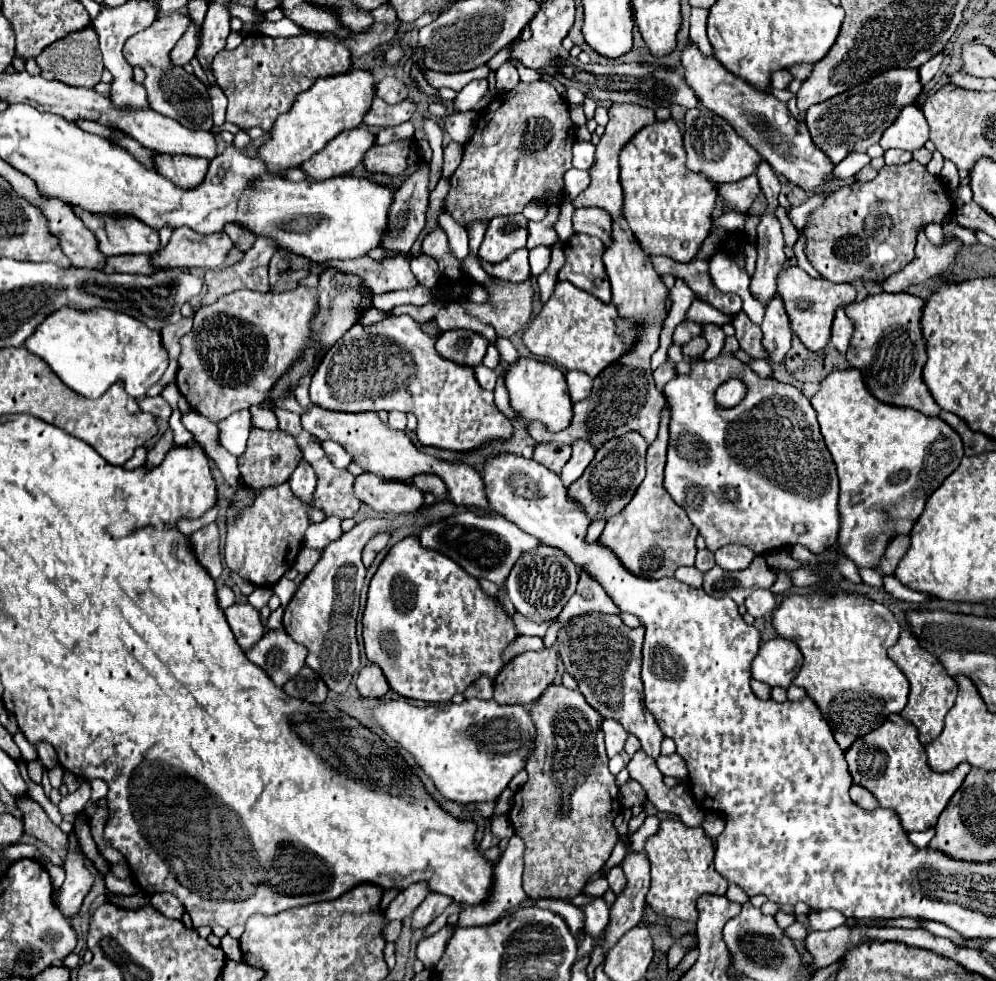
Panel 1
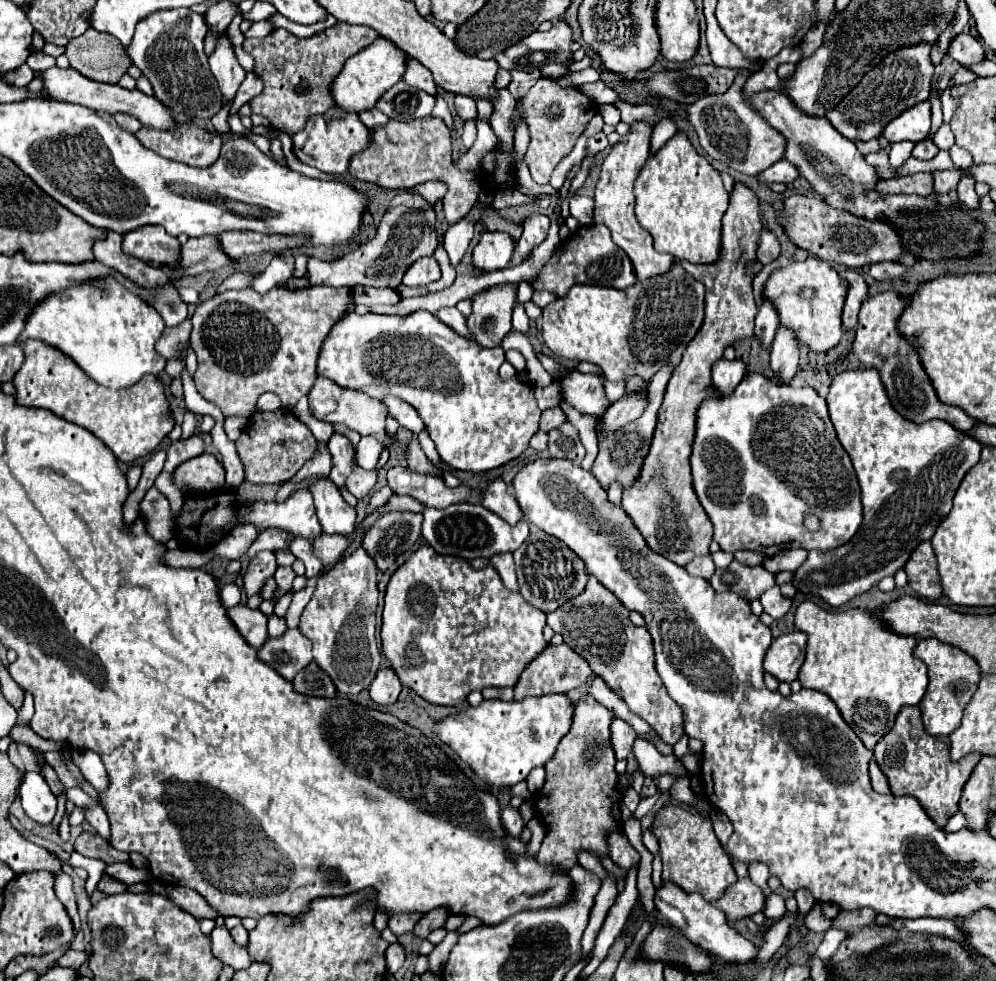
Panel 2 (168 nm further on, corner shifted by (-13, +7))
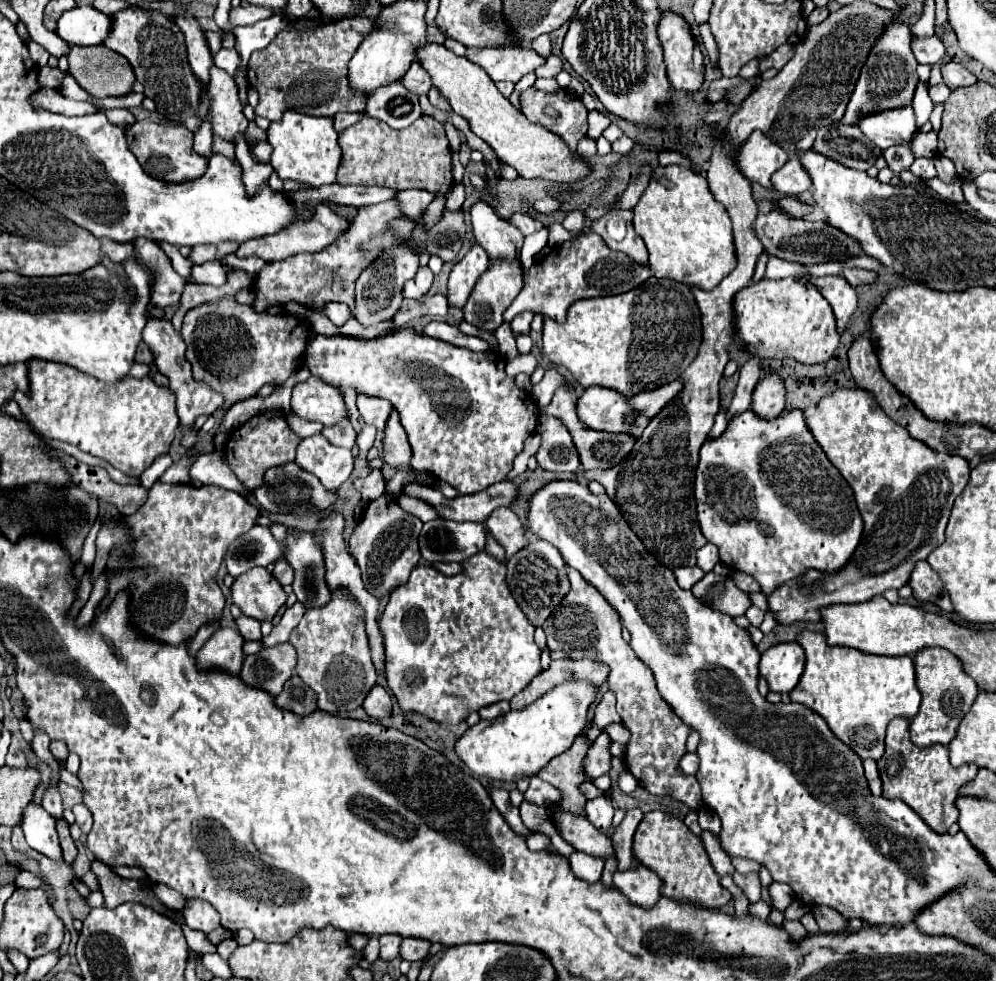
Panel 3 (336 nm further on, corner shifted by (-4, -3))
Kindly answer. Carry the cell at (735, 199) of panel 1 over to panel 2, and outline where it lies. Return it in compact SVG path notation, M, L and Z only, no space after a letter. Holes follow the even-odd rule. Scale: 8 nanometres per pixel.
M780 159L778 163L774 163L772 167L768 167L766 171L762 171L760 175L756 175L758 183L768 187L770 183L792 183L800 173L796 171L796 167L792 163L788 163L786 159Z

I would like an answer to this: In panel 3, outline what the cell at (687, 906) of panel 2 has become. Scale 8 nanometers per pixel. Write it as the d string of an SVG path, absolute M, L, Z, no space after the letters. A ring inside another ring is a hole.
M645 865L631 867L627 871L613 873L613 885L629 897L631 903L641 905L645 909L653 907L661 897L661 879Z

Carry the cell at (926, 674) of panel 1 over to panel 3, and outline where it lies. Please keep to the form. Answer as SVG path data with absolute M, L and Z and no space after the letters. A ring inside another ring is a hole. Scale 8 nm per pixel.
M921 649L915 657L915 679L917 689L921 691L921 709L911 719L909 733L911 741L917 747L929 747L935 743L949 745L951 739L957 735L957 727L961 719L971 709L979 689L977 683L963 671L963 665L959 659L955 659L947 649Z

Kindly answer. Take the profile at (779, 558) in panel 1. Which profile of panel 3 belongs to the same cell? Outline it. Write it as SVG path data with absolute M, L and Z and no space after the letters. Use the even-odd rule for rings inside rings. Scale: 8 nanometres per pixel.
M837 389L833 395L823 397L815 413L807 419L807 427L825 451L827 459L851 485L865 529L861 545L857 547L851 563L847 563L845 571L835 575L807 571L799 579L791 579L791 583L783 583L777 591L771 593L767 599L769 611L781 625L791 625L795 621L819 621L819 609L825 605L863 603L887 589L901 589L907 585L915 563L927 559L929 553L945 541L945 527L953 509L953 501L969 481L969 463L963 457L935 455L935 451L927 451L923 443L911 439L907 429L891 421L863 389Z

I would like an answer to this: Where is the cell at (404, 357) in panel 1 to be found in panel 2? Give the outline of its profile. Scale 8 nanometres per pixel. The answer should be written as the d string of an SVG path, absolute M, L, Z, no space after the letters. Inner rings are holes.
M416 311L404 317L376 313L368 313L362 317L356 313L348 313L344 321L338 321L332 327L328 341L324 341L324 349L320 351L318 361L318 375L332 379L344 389L362 391L372 399L384 399L386 395L404 399L422 417L442 461L446 461L454 469L480 473L496 469L518 457L528 447L532 435L538 431L538 417L542 413L534 403L532 385L520 383L518 377L512 377L508 381L500 379L498 367L504 361L506 359L502 347L480 349L480 345L472 343L466 337L460 337L428 311ZM386 331L394 331L394 341L382 339L384 335L388 335ZM382 345L390 345L392 363L388 363L388 367L384 365L388 359L382 355Z

